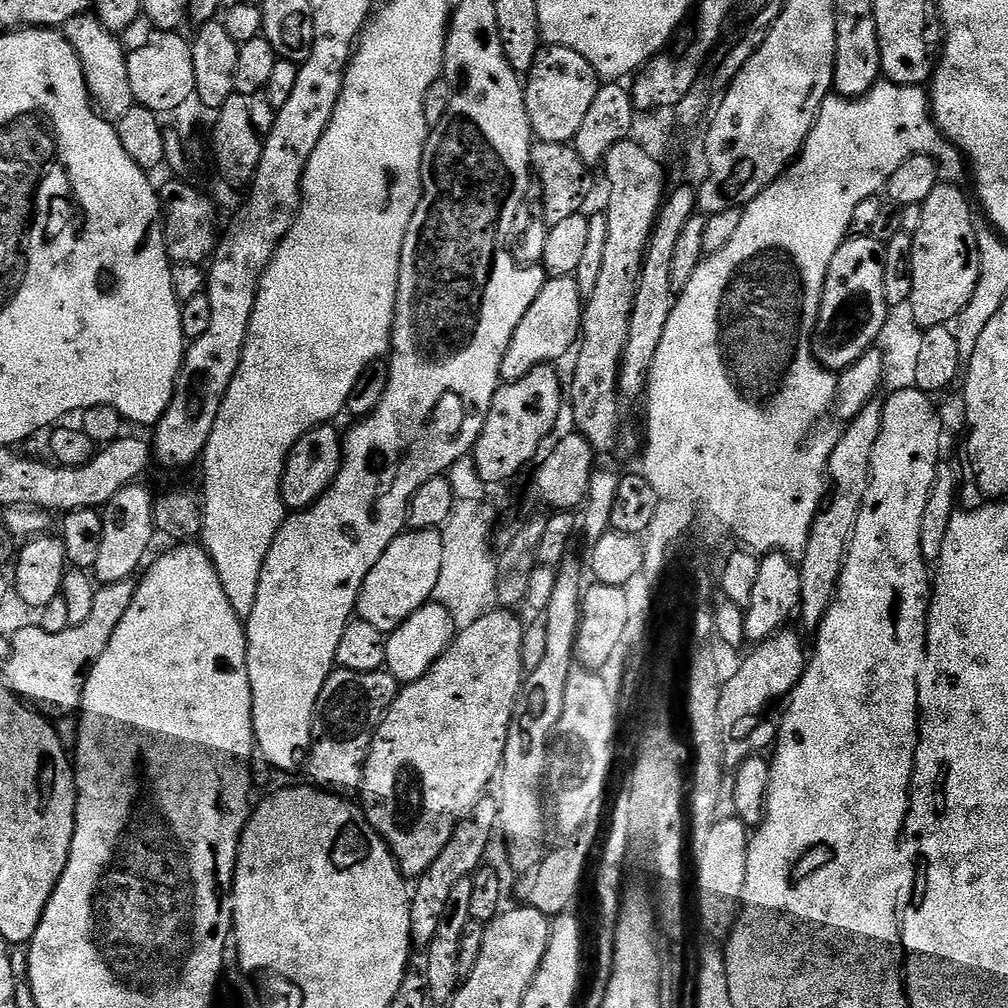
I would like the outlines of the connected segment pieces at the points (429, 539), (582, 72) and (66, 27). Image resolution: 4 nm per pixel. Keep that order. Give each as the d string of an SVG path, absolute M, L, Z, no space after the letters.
M405 530L398 538L394 538L394 542L386 546L386 554L378 558L374 570L366 574L366 582L356 603L355 615L370 622L370 626L378 626L378 630L390 634L398 626L402 626L402 622L406 622L410 614L429 603L433 599L435 586L438 585L438 578L442 572L440 535L436 530Z
M553 44L541 47L534 58L534 66L526 73L524 84L524 101L526 114L530 118L532 135L539 142L558 142L572 144L578 129L594 103L594 94L598 94L601 79L596 71L582 58L582 54L574 54L574 50L566 50L566 46Z
M94 14L70 18L70 22L62 25L62 35L70 42L70 46L74 46L82 62L88 95L91 96L96 111L109 122L121 120L134 106L130 94L130 77L126 75L128 52L121 43L121 37L106 30Z

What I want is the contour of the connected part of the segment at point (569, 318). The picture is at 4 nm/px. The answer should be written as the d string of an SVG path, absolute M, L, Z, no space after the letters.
M554 276L545 279L543 290L538 298L534 298L534 306L526 310L522 322L518 322L514 330L514 338L510 338L506 358L502 358L500 367L501 381L526 378L526 374L530 374L535 368L543 364L555 365L556 360L562 359L568 351L571 353L580 339L581 315L582 297L576 277Z

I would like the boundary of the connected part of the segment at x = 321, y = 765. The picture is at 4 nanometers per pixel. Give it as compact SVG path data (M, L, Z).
M340 668L333 671L322 686L322 694L318 694L316 712L312 715L312 750L306 761L306 773L315 787L345 798L359 793L368 747L401 687L400 681L387 670L355 672Z

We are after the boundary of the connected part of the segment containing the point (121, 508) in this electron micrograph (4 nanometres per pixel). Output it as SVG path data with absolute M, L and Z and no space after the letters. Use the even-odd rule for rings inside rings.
M137 482L123 488L114 498L110 498L110 502L102 509L101 546L94 567L95 579L101 585L122 582L135 577L145 563L144 555L152 544L152 536L157 535L152 509L154 492L143 488L142 485L143 483Z

